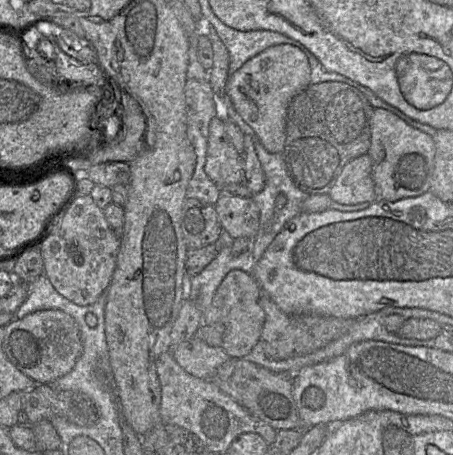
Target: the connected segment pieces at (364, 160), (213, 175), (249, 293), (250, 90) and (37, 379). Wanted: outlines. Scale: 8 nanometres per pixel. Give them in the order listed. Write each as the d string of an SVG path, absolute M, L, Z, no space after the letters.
M366 153L347 162L327 194L345 205L376 201L370 156Z
M214 117L209 125L204 170L217 186L243 182L242 155L228 140L224 122L219 117Z
M230 271L218 286L211 304L203 313L202 325L221 322L225 325L221 347L230 358L243 358L260 339L264 324L264 311L260 303L262 290L250 273Z
M277 44L250 58L230 75L225 93L236 112L253 129L261 145L270 153L282 153L288 106L310 84L310 66L306 55L290 44Z
M41 310L21 319L14 318L4 327L2 350L16 369L30 378L36 385L39 385L50 384L68 374L80 358L83 346L79 328L70 315L60 310Z

